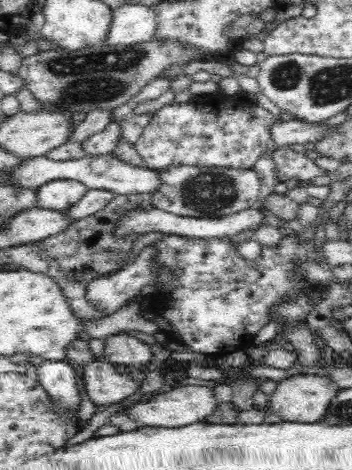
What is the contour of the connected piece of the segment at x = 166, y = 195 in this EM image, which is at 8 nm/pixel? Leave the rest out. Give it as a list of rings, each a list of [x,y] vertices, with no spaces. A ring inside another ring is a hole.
[[[180,166],[161,169],[158,173],[160,185],[159,189],[151,194],[152,206],[181,217],[221,218],[239,214],[251,209],[260,194],[260,178],[253,169]]]

